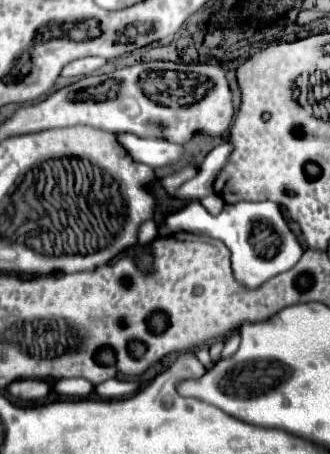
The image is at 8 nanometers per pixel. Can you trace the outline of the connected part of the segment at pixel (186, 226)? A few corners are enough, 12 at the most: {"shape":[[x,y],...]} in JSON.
{"shape":[[198,200],[166,218],[232,252],[236,280],[256,288],[290,270],[304,248],[270,200]]}

